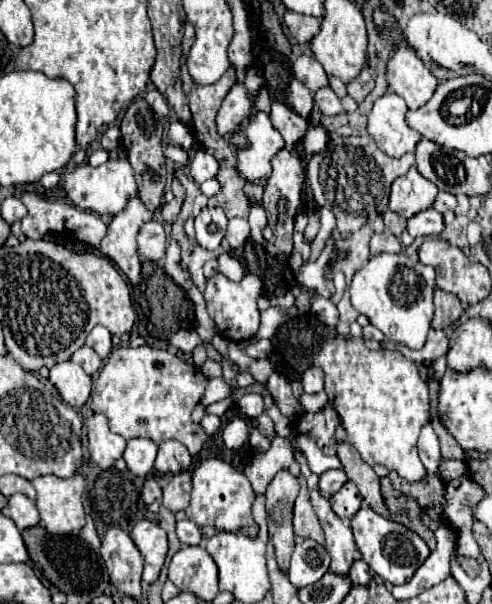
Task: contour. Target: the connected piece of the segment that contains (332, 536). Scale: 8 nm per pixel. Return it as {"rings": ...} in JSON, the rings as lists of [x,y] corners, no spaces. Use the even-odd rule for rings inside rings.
{"rings":[[[295,451],[295,461],[301,465],[301,473],[307,477],[307,485],[311,491],[311,503],[313,503],[313,509],[325,531],[325,539],[327,539],[325,549],[331,555],[331,571],[345,575],[345,573],[349,573],[349,567],[355,561],[355,551],[357,551],[353,533],[351,533],[351,525],[347,521],[343,521],[341,517],[337,517],[333,513],[333,509],[329,507],[329,499],[319,493],[319,489],[317,489],[319,475],[309,471],[307,459],[301,451]]]}

